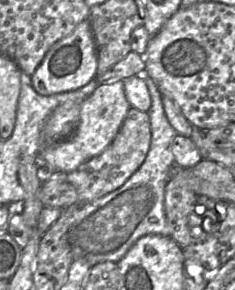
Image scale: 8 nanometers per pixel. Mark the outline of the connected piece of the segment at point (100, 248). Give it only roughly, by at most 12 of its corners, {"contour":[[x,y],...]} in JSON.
{"contour":[[151,78],[151,144],[120,188],[80,205],[73,260],[118,263],[171,236],[164,200],[177,132]]}

